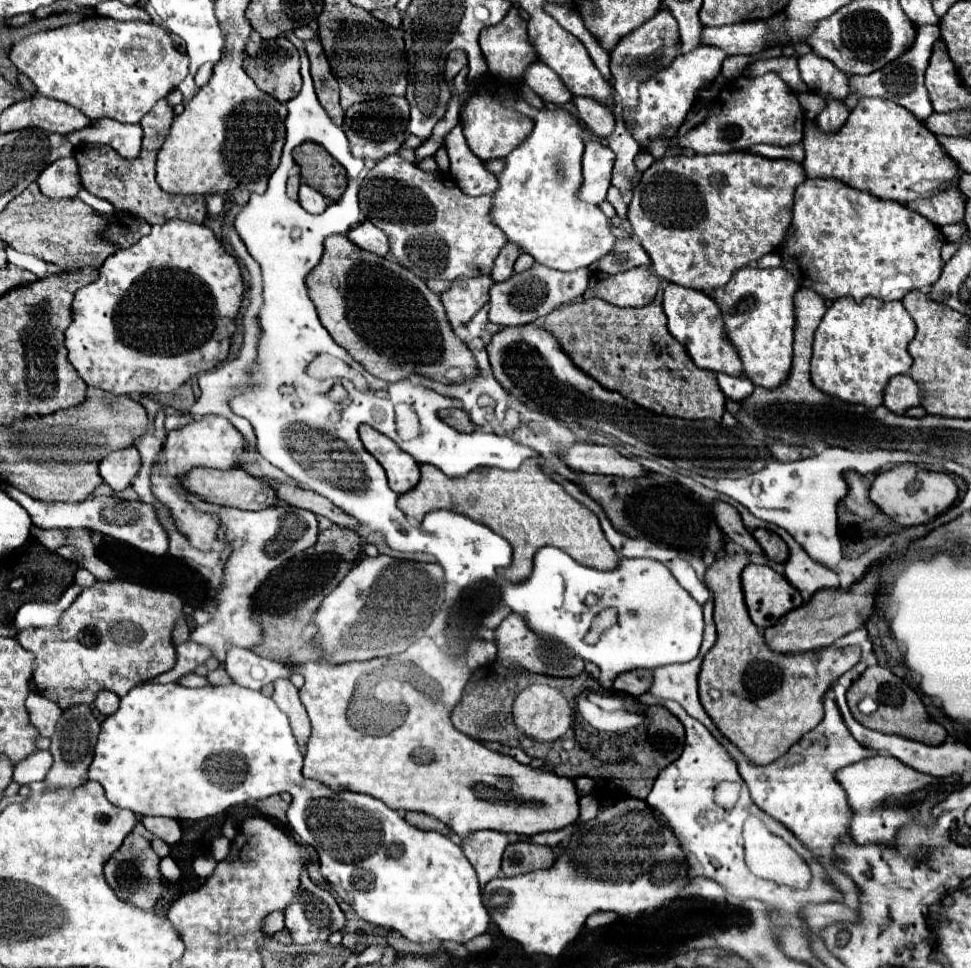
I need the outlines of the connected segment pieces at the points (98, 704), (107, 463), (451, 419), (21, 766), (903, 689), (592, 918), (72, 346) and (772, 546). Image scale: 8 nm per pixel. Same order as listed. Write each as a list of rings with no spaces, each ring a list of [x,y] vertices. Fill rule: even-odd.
[[[103,689],[103,691],[99,691],[99,693],[95,695],[93,705],[95,705],[95,709],[99,709],[99,713],[111,715],[111,713],[115,713],[117,707],[119,707],[119,697],[117,697],[115,693]]]
[[[125,447],[109,453],[99,463],[99,475],[113,491],[123,491],[127,485],[131,485],[131,479],[137,475],[139,467],[141,467],[141,459],[137,449]]]
[[[443,409],[443,411],[439,411],[439,417],[441,417],[447,425],[455,427],[457,431],[469,433],[469,431],[475,429],[475,425],[473,425],[471,419],[467,417],[467,413],[461,411],[461,409]]]
[[[37,751],[13,767],[13,781],[19,785],[41,781],[49,771],[51,763],[53,763],[53,757],[49,751]]]
[[[869,667],[847,691],[847,703],[849,703],[849,709],[853,713],[853,717],[865,725],[867,729],[875,729],[875,731],[883,731],[887,735],[901,735],[901,737],[907,737],[907,739],[915,739],[915,741],[923,741],[927,745],[939,745],[945,741],[947,737],[947,731],[935,723],[927,711],[925,711],[925,705],[923,701],[917,697],[917,693],[897,675],[893,675],[887,667]],[[863,697],[873,697],[877,699],[879,703],[879,709],[877,713],[873,715],[857,715],[857,703],[863,699]]]
[[[598,911],[593,914],[591,914],[586,922],[585,926],[590,929],[595,929],[600,926],[604,926],[607,924],[612,923],[617,919],[618,915],[614,912],[610,911]]]
[[[169,219],[163,225],[155,225],[151,229],[151,233],[145,235],[143,239],[139,239],[135,245],[131,245],[127,249],[119,249],[117,253],[113,253],[103,263],[103,267],[99,269],[97,281],[81,287],[75,293],[75,299],[73,299],[73,321],[71,321],[69,329],[65,331],[65,347],[69,351],[67,359],[77,369],[77,373],[81,375],[81,379],[87,385],[111,391],[115,395],[171,393],[171,391],[179,389],[185,381],[189,381],[193,375],[211,371],[223,359],[227,359],[227,355],[229,355],[229,339],[231,339],[231,335],[235,331],[235,315],[237,315],[239,305],[241,305],[241,295],[243,295],[243,279],[241,279],[239,265],[237,265],[235,257],[225,253],[223,245],[215,237],[215,233],[211,229],[207,229],[205,225],[197,225],[197,223],[189,223],[189,221],[181,221],[181,219]]]
[[[757,529],[757,531],[753,531],[753,537],[755,537],[755,541],[761,545],[765,557],[767,557],[769,561],[785,563],[785,559],[789,557],[789,549],[787,549],[787,545],[779,539],[777,533],[767,531],[767,529]]]

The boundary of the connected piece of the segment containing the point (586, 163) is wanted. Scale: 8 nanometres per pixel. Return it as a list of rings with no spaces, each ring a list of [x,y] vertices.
[[[587,141],[583,153],[583,187],[581,199],[587,203],[603,203],[611,185],[611,171],[615,165],[615,153],[599,141]]]

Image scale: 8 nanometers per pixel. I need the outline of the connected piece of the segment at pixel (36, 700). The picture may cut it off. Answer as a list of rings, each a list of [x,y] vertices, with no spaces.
[[[29,693],[25,707],[29,711],[29,719],[31,725],[35,725],[35,729],[41,735],[53,735],[55,731],[55,723],[61,715],[61,707],[53,701],[49,701],[47,697],[39,695],[39,693]]]

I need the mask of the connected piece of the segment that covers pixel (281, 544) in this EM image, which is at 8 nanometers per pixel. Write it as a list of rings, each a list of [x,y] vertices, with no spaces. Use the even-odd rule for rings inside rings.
[[[271,505],[259,511],[239,511],[221,507],[217,515],[219,525],[225,533],[225,545],[229,547],[229,555],[223,563],[223,581],[217,595],[215,613],[211,613],[211,621],[205,625],[197,625],[189,641],[197,645],[205,645],[211,649],[213,657],[219,663],[225,663],[227,647],[253,647],[261,641],[261,629],[257,619],[253,619],[251,611],[251,595],[265,581],[265,577],[279,567],[283,561],[291,559],[295,553],[305,551],[317,541],[317,517],[307,509],[297,509],[291,505]]]

